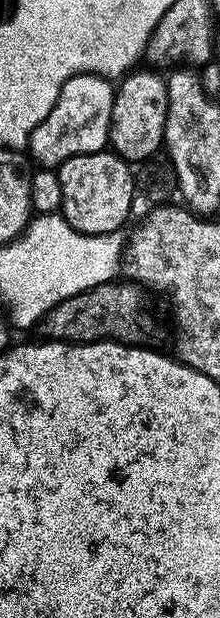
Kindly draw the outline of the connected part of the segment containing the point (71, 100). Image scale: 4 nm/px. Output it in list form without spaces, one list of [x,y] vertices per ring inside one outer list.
[[[78,73],[76,77],[70,77],[61,87],[57,103],[53,103],[53,111],[49,111],[49,115],[45,115],[31,133],[30,160],[36,166],[55,169],[71,157],[104,152],[111,135],[115,90],[116,86],[98,73]]]

